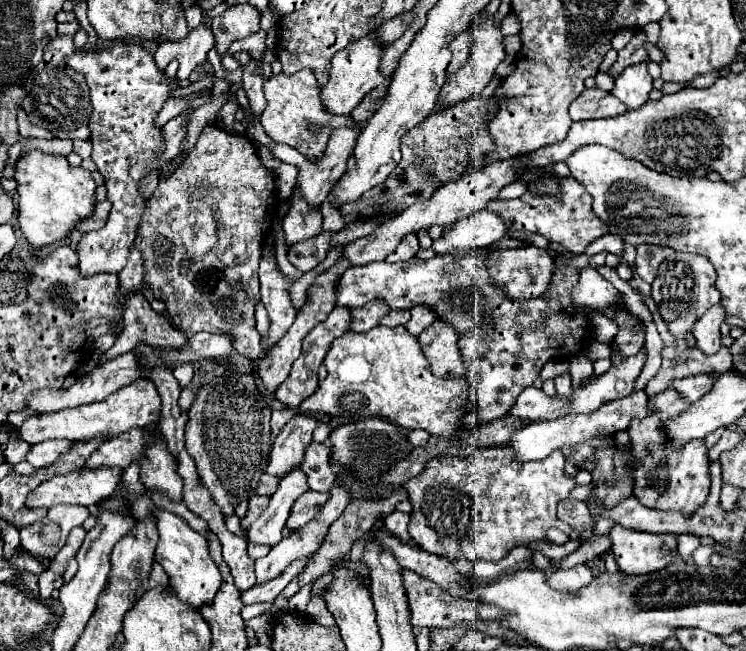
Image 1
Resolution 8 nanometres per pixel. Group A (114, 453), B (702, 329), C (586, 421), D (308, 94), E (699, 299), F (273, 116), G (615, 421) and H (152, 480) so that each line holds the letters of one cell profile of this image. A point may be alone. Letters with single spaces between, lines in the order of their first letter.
A H
B
C G
D F
E

